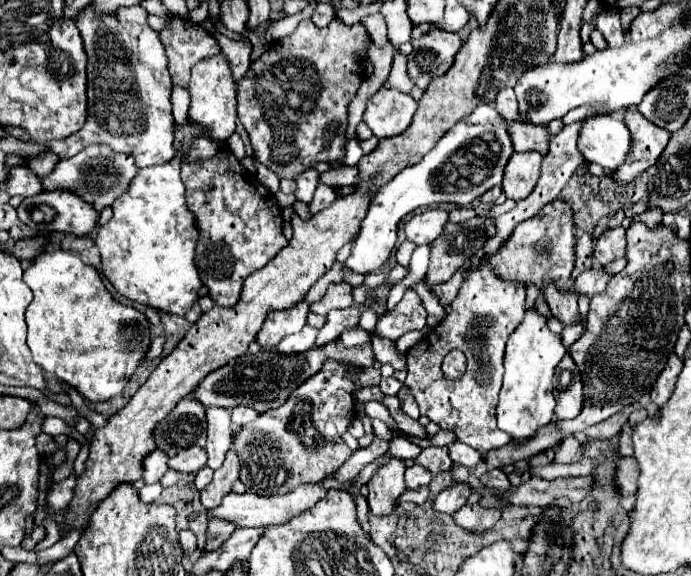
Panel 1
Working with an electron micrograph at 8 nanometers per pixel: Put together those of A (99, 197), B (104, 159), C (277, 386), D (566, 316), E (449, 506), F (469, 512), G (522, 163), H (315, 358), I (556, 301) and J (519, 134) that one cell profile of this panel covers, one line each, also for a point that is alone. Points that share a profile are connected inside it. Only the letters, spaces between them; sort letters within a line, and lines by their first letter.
A B
C H
D I
E
F
G
J

